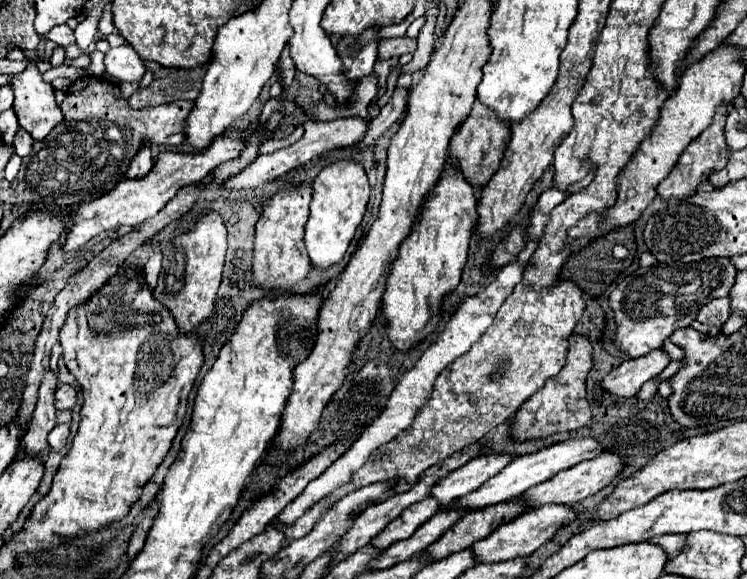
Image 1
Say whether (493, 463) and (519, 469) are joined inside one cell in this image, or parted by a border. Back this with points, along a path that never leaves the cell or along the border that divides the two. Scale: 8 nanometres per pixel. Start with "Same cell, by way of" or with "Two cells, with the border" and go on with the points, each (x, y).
Two cells, with the border (456, 502), (462, 496), (470, 495), (470, 492), (481, 488), (482, 484), (485, 484), (490, 478), (497, 476), (498, 472), (501, 472), (517, 457)

